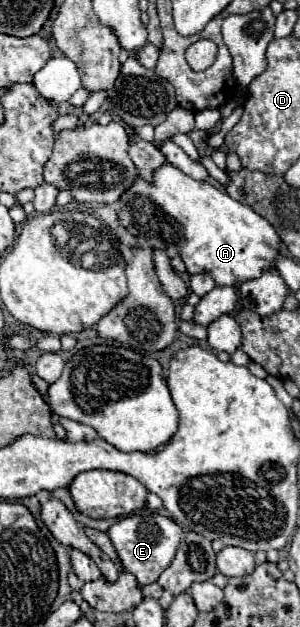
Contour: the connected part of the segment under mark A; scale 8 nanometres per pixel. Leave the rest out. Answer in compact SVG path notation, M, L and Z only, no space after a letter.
M163 164L163 168L155 172L153 184L147 184L139 178L119 198L119 220L133 236L143 236L151 248L163 248L169 254L169 258L179 254L191 276L203 272L211 274L211 278L219 286L237 286L247 280L259 278L261 272L265 272L267 268L275 268L275 260L281 254L279 234L253 208L233 200L231 196L207 182L197 182L189 178L171 164Z

